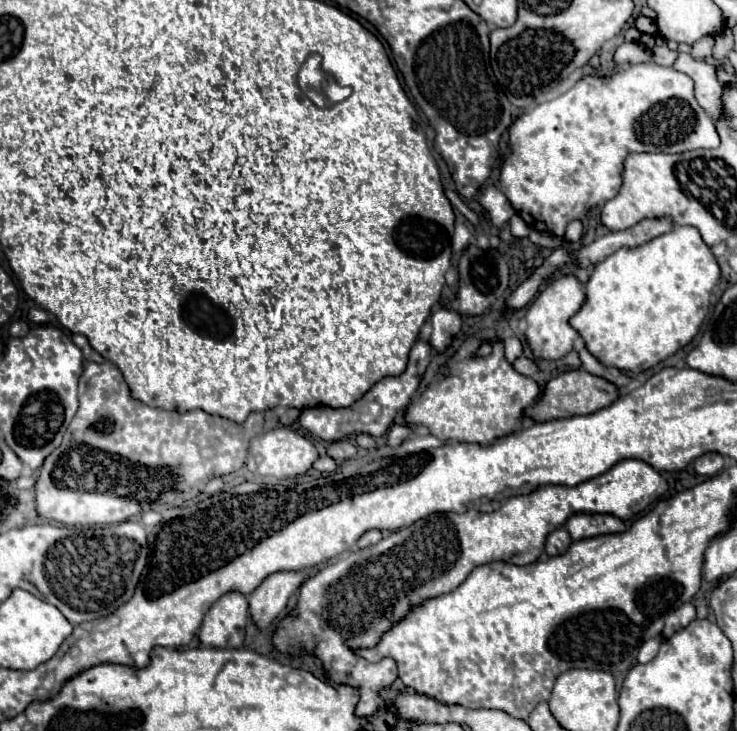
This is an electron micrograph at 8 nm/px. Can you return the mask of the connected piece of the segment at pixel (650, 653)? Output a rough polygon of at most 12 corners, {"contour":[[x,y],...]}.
{"contour":[[663,637],[645,641],[639,649],[639,663],[657,655]]}

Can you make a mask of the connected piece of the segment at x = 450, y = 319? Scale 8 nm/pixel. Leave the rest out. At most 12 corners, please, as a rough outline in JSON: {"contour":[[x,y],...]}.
{"contour":[[439,309],[433,313],[429,345],[437,353],[449,347],[463,317]]}

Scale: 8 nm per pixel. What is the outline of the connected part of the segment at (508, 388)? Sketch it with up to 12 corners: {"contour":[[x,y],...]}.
{"contour":[[467,339],[405,419],[441,441],[521,429],[539,385]]}

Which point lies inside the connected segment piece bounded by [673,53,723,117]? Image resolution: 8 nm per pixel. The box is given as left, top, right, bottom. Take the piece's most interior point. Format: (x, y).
(708, 90)

